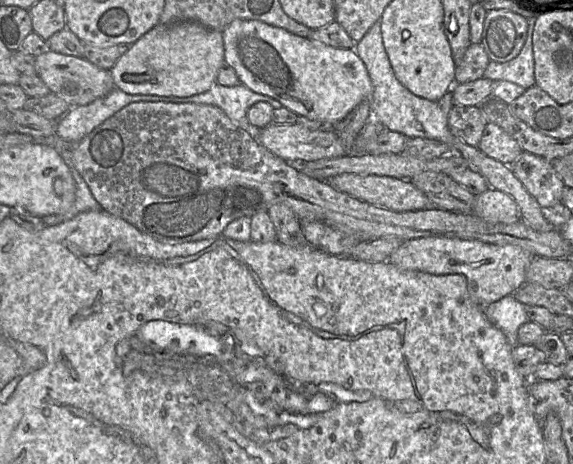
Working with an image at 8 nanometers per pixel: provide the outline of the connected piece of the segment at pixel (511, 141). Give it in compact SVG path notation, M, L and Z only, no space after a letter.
M487 123L478 148L488 157L508 166L523 152L518 142L495 123Z

